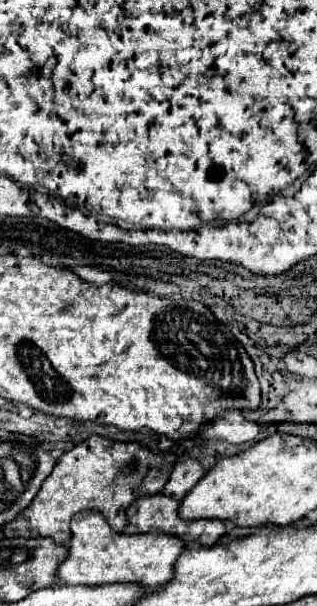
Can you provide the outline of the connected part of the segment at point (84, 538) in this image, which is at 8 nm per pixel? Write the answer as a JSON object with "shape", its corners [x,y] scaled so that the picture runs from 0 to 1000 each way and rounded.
{"shape":[[[256,843],[224,856],[230,886],[218,916],[186,932],[180,952],[211,965],[331,965],[331,962],[445,962],[457,969],[508,969],[546,955],[546,936],[577,913],[584,896],[546,883],[470,876],[470,883],[369,880],[331,863],[312,843]]]}

